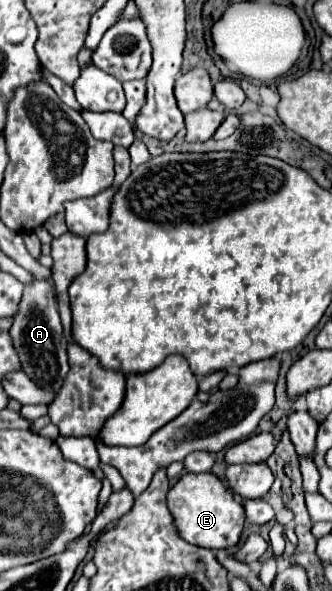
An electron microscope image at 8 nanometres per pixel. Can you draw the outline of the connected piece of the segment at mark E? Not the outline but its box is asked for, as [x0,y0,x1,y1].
[167,473,245,549]

